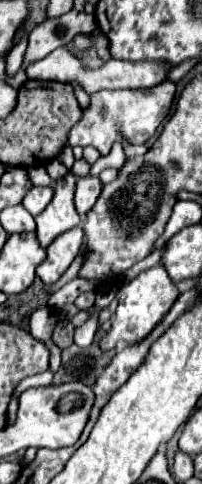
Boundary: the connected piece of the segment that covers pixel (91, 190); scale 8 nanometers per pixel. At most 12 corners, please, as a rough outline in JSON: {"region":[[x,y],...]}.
{"region":[[94,176],[76,182],[76,212],[86,216],[100,196],[102,182]]}

